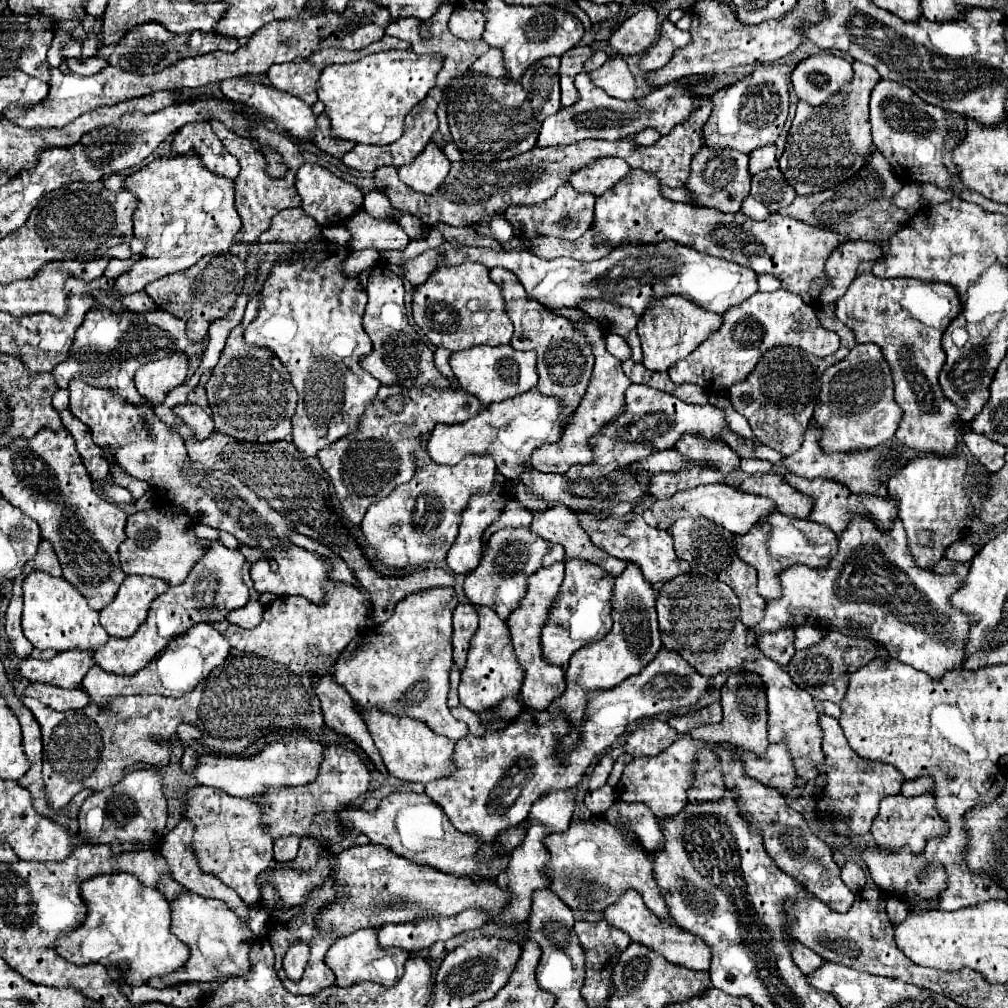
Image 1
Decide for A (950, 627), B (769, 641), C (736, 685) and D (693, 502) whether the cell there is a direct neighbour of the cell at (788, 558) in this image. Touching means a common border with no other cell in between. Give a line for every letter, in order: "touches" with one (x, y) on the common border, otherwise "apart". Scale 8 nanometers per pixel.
A: touches (804, 565)
B: apart
C: apart
D: touches (755, 524)

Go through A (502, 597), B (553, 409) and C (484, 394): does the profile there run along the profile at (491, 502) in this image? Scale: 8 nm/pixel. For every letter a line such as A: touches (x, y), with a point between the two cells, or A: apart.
A: touches (479, 561)
B: touches (503, 477)
C: apart

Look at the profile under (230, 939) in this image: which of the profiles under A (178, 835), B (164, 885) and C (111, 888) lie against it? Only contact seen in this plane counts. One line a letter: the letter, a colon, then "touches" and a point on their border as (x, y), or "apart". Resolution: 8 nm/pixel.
A: touches (220, 901)
B: touches (177, 895)
C: touches (179, 940)

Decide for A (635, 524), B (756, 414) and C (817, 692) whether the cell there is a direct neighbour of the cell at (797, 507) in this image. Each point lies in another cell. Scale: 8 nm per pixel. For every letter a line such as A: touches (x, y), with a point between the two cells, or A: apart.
A: apart
B: apart
C: apart

